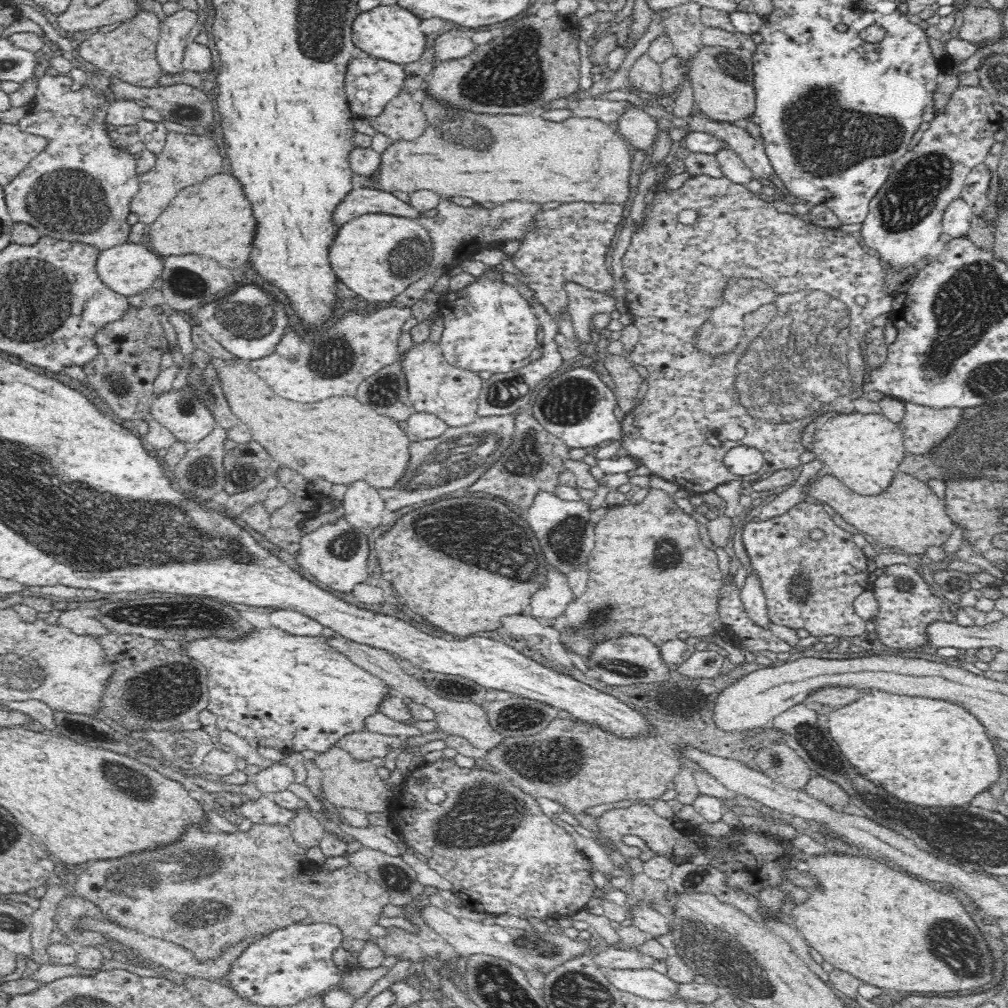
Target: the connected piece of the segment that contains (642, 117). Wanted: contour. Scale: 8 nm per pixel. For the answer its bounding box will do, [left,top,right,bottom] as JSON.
[612,103,658,153]

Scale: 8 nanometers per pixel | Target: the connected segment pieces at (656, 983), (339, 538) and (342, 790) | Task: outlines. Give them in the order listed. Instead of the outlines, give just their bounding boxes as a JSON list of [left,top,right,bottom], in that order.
[[606,969,680,1001],[294,516,368,592],[313,744,395,812]]

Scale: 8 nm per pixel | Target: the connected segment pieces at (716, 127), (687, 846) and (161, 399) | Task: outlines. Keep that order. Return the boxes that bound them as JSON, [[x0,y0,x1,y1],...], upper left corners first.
[[668,117,774,181],[596,803,706,864],[150,385,219,444]]

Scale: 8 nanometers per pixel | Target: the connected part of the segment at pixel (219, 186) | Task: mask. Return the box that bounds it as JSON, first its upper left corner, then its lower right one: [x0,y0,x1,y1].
[147,174,256,269]

